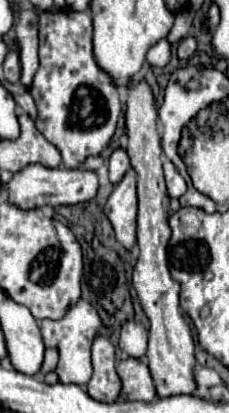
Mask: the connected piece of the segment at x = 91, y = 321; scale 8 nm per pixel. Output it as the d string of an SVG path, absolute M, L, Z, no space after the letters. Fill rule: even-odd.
M80 299L62 319L42 319L40 321L40 331L44 337L46 347L56 347L58 349L58 365L56 365L56 375L60 383L76 383L80 387L86 387L86 383L92 377L92 363L90 363L90 347L92 341L98 335L98 329L102 327L102 319L96 311L94 305L88 301Z

